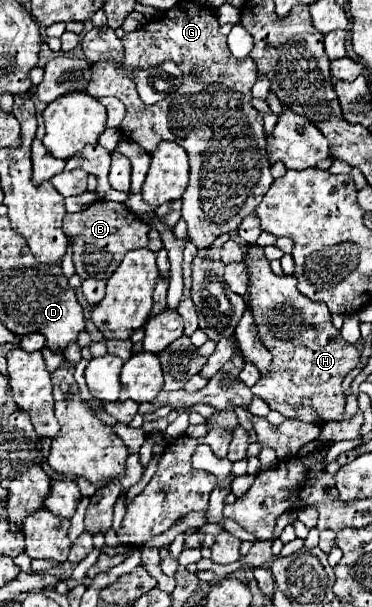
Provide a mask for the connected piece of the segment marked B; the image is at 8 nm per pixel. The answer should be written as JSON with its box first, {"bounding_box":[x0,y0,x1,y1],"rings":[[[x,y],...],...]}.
{"bounding_box":[63,199,149,305],"rings":[[[99,199],[97,203],[89,205],[85,211],[65,215],[63,231],[71,241],[73,247],[73,263],[77,275],[81,277],[81,291],[83,297],[95,305],[105,295],[105,281],[113,275],[113,271],[123,261],[123,255],[131,249],[147,247],[147,233],[149,225],[145,225],[137,215],[127,211],[123,203]]]}

